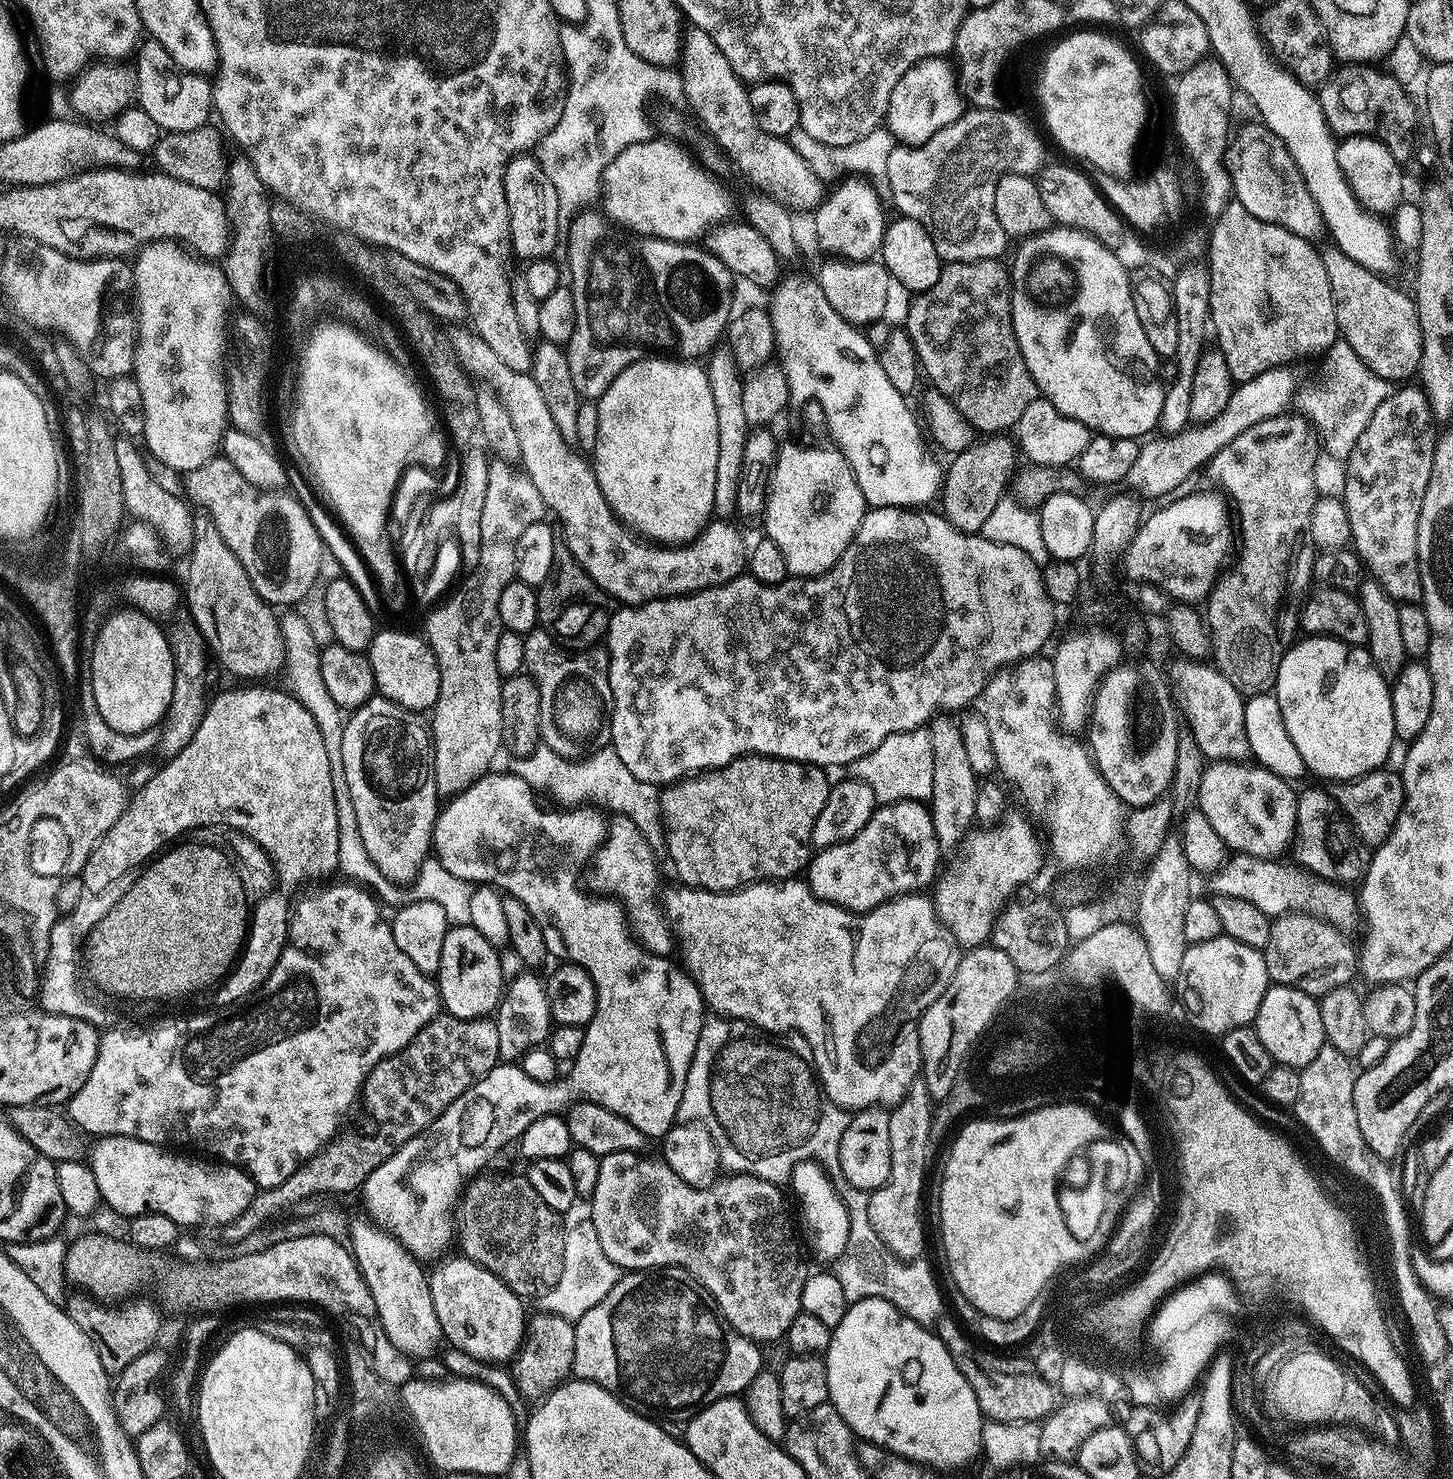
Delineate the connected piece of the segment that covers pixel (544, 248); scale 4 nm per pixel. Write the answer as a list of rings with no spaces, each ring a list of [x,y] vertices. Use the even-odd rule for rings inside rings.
[[[532,154],[516,156],[503,176],[506,206],[510,214],[510,238],[513,257],[520,262],[546,260],[553,255],[556,243],[562,240],[562,225],[558,214],[558,194],[539,159]]]

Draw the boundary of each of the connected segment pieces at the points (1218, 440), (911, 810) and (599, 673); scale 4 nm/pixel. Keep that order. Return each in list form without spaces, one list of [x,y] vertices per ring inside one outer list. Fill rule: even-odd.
[[[1286,366],[1279,369],[1280,394],[1263,394],[1254,388],[1255,385],[1240,382],[1233,387],[1230,402],[1226,402],[1226,410],[1222,410],[1218,418],[1205,424],[1192,424],[1173,436],[1163,435],[1160,440],[1145,439],[1140,447],[1138,459],[1134,462],[1134,466],[1130,466],[1127,487],[1132,487],[1129,489],[1141,498],[1164,496],[1167,492],[1182,487],[1199,468],[1201,471],[1212,461],[1218,450],[1230,446],[1230,442],[1234,442],[1238,434],[1253,431],[1258,422],[1281,415],[1287,409],[1284,407],[1291,402],[1294,394],[1294,380],[1289,371],[1291,369]]]
[[[896,801],[879,805],[862,830],[858,830],[849,840],[819,849],[807,865],[806,883],[819,900],[837,904],[849,912],[865,913],[896,896],[919,893],[928,883],[929,887],[937,879],[940,857],[942,851],[935,837],[929,805],[918,801]]]
[[[537,626],[524,636],[524,663],[540,691],[540,739],[543,747],[554,750],[554,754],[565,760],[579,760],[609,743],[612,691],[607,647],[569,650],[558,646],[557,641]]]

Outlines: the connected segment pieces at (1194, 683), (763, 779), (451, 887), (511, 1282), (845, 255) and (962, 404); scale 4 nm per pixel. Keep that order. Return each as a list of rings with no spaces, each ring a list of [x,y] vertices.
[[[1189,658],[1178,660],[1170,671],[1170,680],[1174,685],[1187,735],[1196,743],[1205,761],[1247,761],[1252,752],[1249,739],[1246,738],[1244,693],[1238,691],[1234,682],[1230,682],[1230,678],[1226,678],[1211,663]]]
[[[768,756],[757,758],[738,757],[721,768],[710,768],[694,776],[685,776],[674,784],[667,785],[660,794],[660,818],[664,821],[664,848],[672,859],[672,868],[681,885],[690,888],[703,888],[705,892],[735,892],[753,882],[771,882],[773,880],[787,880],[810,860],[810,853],[813,851],[812,841],[809,832],[814,830],[815,818],[821,813],[824,800],[828,796],[829,785],[824,784],[825,769],[811,766],[801,766],[792,760],[774,760]]]
[[[296,610],[289,616],[281,615],[279,617],[280,632],[284,636],[284,667],[282,669],[282,677],[288,683],[287,691],[295,696],[296,700],[302,704],[306,710],[310,710],[310,714],[314,714],[314,722],[318,722],[318,730],[322,730],[322,742],[326,742],[326,754],[330,754],[330,778],[334,778],[334,798],[338,806],[338,862],[340,863],[339,871],[345,872],[349,881],[355,882],[368,889],[377,901],[383,902],[385,905],[403,906],[409,903],[410,896],[412,900],[425,900],[426,902],[438,902],[438,906],[442,906],[442,910],[446,910],[446,918],[449,925],[454,924],[470,924],[470,896],[473,892],[473,885],[469,881],[462,878],[454,878],[454,874],[450,874],[450,870],[446,870],[446,866],[442,866],[435,858],[425,860],[422,870],[418,870],[415,880],[411,881],[410,889],[412,894],[408,896],[408,888],[396,883],[395,880],[386,878],[386,874],[382,874],[382,870],[378,870],[378,866],[374,866],[374,862],[370,862],[370,854],[366,854],[366,846],[362,846],[362,838],[358,834],[358,822],[354,814],[354,802],[350,802],[350,790],[346,786],[346,774],[342,770],[342,734],[344,733],[345,713],[334,702],[334,698],[330,698],[330,694],[326,694],[326,685],[322,683],[322,674],[320,673],[320,648],[316,644],[316,636],[312,633],[312,628],[296,613]]]
[[[527,1175],[520,1176],[473,1176],[456,1204],[454,1213],[454,1240],[465,1257],[478,1266],[490,1270],[513,1292],[515,1296],[539,1298],[558,1282],[563,1266],[563,1240],[566,1224],[563,1224],[561,1213],[550,1210],[546,1202],[542,1202],[542,1194],[530,1186]]]
[[[845,178],[825,195],[814,212],[816,244],[829,257],[842,260],[870,260],[884,245],[884,204],[876,193],[877,185],[868,178]]]
[[[975,260],[974,262],[945,263],[938,274],[938,282],[930,286],[930,290],[921,292],[911,297],[912,305],[908,308],[908,324],[906,331],[914,342],[914,350],[920,359],[920,367],[923,375],[928,378],[928,384],[937,388],[947,400],[949,400],[964,417],[972,424],[980,434],[1000,434],[1005,430],[1015,429],[1017,422],[1022,418],[1026,406],[1038,399],[1036,383],[1022,358],[1022,350],[1018,346],[1018,338],[1014,334],[1014,322],[1012,321],[1012,286],[1010,272],[1007,267],[1003,268],[1000,260]]]

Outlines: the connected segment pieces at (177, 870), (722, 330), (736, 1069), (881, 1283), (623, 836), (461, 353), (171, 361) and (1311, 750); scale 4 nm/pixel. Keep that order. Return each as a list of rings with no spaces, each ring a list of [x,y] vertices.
[[[181,843],[179,846],[169,847],[163,854],[157,855],[139,873],[133,884],[125,890],[117,905],[101,921],[93,925],[87,933],[88,949],[86,947],[83,949],[82,956],[85,961],[88,959],[88,972],[92,975],[93,982],[102,991],[109,992],[112,996],[121,996],[122,999],[130,1000],[130,1002],[148,999],[173,1002],[172,1000],[178,999],[179,996],[192,996],[195,992],[200,992],[203,988],[208,988],[211,984],[218,983],[228,971],[233,971],[234,965],[241,959],[242,949],[245,947],[248,938],[250,901],[243,892],[242,882],[239,881],[238,874],[232,870],[212,872],[212,860],[220,860],[222,858],[224,860],[226,856],[225,849],[214,844],[195,843]]]
[[[592,211],[581,212],[566,230],[566,272],[572,275],[570,287],[574,294],[576,315],[576,329],[566,351],[578,394],[596,402],[610,382],[614,382],[619,372],[630,363],[627,350],[616,349],[623,340],[628,344],[645,344],[648,348],[669,348],[673,357],[689,362],[707,357],[721,343],[727,333],[728,322],[734,315],[734,277],[714,253],[703,247],[685,246],[675,240],[659,240],[656,236],[641,236],[613,224],[603,211]]]
[[[709,1015],[698,1034],[698,1046],[694,1050],[694,1058],[690,1062],[686,1086],[682,1090],[679,1119],[684,1122],[695,1122],[700,1114],[706,1112],[706,1100],[710,1102],[710,1110],[716,1116],[716,1124],[720,1126],[722,1134],[730,1142],[730,1146],[734,1146],[742,1154],[742,1158],[748,1162],[747,1175],[757,1176],[780,1186],[783,1185],[783,1180],[785,1183],[791,1177],[794,1168],[804,1161],[816,1161],[825,1170],[832,1170],[837,1167],[836,1151],[838,1150],[838,1142],[842,1142],[842,1130],[846,1130],[850,1116],[847,1111],[843,1114],[838,1114],[838,1110],[834,1112],[834,1103],[832,1103],[832,1110],[830,1110],[830,1106],[824,1106],[828,1097],[825,1096],[823,1087],[814,1071],[808,1046],[798,1034],[765,1034],[753,1024],[747,1024],[745,1020],[730,1020],[727,1016]]]
[[[844,1186],[839,1189],[839,1194],[849,1212],[849,1238],[844,1252],[834,1261],[834,1271],[848,1301],[882,1298],[893,1304],[903,1316],[911,1316],[914,1322],[935,1325],[945,1311],[944,1296],[940,1293],[939,1282],[932,1277],[927,1259],[900,1260],[884,1245],[882,1238],[874,1234],[868,1210],[869,1193]]]
[[[613,815],[603,842],[591,857],[587,869],[588,884],[593,893],[620,901],[624,915],[628,918],[628,926],[632,929],[632,937],[647,952],[671,957],[672,948],[674,952],[674,933],[671,923],[664,919],[660,868],[656,865],[655,855],[657,853],[652,845],[646,842],[646,838],[642,838],[638,826],[634,826],[628,816]]]
[[[464,326],[455,330],[450,347],[456,361],[469,376],[480,382],[487,381],[498,394],[502,406],[506,406],[510,422],[514,422],[514,430],[518,433],[519,463],[524,475],[538,486],[545,509],[549,513],[556,512],[562,542],[570,554],[574,554],[582,570],[586,570],[613,601],[624,606],[639,606],[648,600],[689,596],[691,592],[717,588],[745,575],[746,543],[727,519],[713,519],[690,543],[675,546],[650,546],[649,541],[626,528],[606,502],[591,463],[558,434],[558,426],[554,426],[542,390],[538,390],[538,382],[534,382],[532,375],[510,370],[475,331],[468,329],[467,332]]]
[[[156,241],[143,246],[134,256],[136,269],[131,269],[130,280],[134,292],[136,288],[138,335],[132,372],[138,382],[138,390],[142,390],[142,444],[147,455],[158,458],[158,462],[166,462],[166,466],[175,472],[187,474],[217,459],[220,439],[229,427],[224,351],[230,348],[228,311],[234,307],[234,297],[227,274],[219,263],[201,258],[187,247],[180,252],[168,252],[168,248],[172,248],[172,241]]]
[[[1308,636],[1292,647],[1278,666],[1274,695],[1291,741],[1302,754],[1307,771],[1324,780],[1343,782],[1357,780],[1367,772],[1388,764],[1390,750],[1397,743],[1389,681],[1378,674],[1367,647],[1344,644],[1333,636]]]

